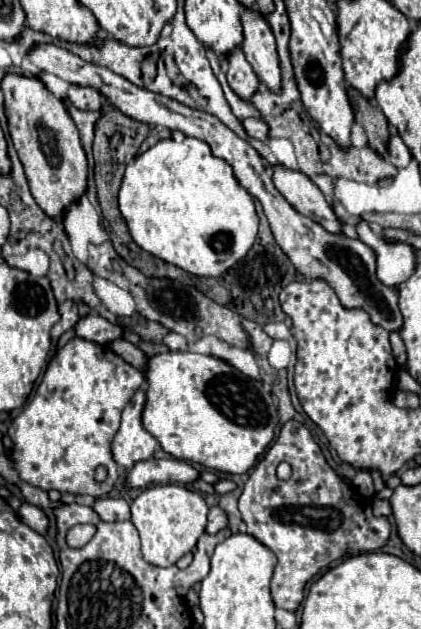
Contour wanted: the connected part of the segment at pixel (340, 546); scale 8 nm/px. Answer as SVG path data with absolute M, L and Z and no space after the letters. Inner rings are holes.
M287 421L281 427L279 437L249 475L239 497L239 511L247 533L277 557L277 567L271 577L271 597L277 607L287 611L299 607L307 581L323 567L349 555L349 551L351 555L379 551L391 533L387 517L375 517L371 513L371 503L361 499L329 467L307 427L297 421ZM281 461L287 461L293 469L287 481L275 475Z

